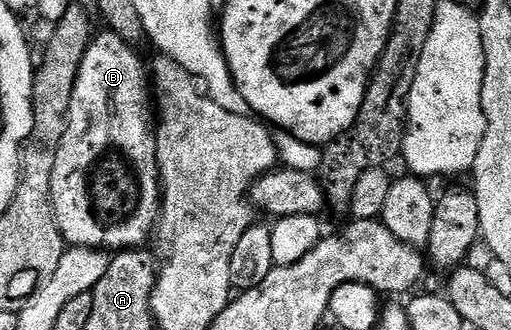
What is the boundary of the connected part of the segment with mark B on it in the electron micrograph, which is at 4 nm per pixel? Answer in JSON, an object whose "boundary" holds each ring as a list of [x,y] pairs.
{"boundary":[[[112,31],[98,32],[89,43],[87,55],[83,55],[83,63],[79,67],[79,75],[75,79],[75,91],[71,95],[71,107],[67,119],[67,131],[61,140],[59,151],[55,155],[55,171],[51,171],[51,195],[53,201],[53,214],[57,220],[57,226],[61,229],[61,235],[70,246],[83,249],[103,249],[106,251],[133,251],[145,240],[150,240],[154,232],[159,210],[161,208],[161,187],[157,172],[157,139],[154,126],[145,116],[151,113],[151,81],[147,76],[147,65],[141,62],[138,50],[128,45],[123,38]]]}

